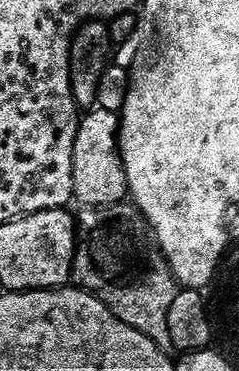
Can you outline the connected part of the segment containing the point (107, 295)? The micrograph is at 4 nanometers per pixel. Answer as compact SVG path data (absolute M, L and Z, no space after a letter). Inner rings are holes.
M131 201L111 203L81 212L78 215L78 227L82 232L82 242L77 246L72 262L75 282L97 295L123 323L138 329L159 347L171 348L168 314L178 284L144 215Z

